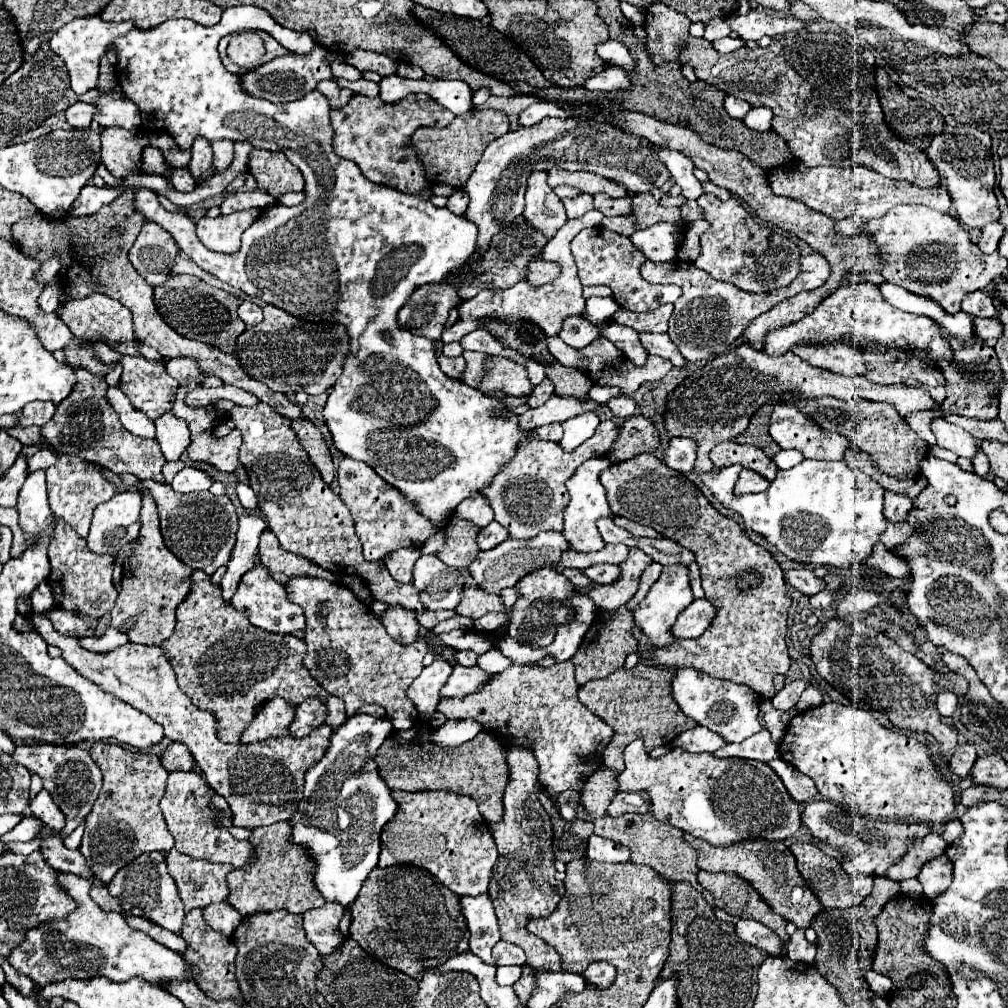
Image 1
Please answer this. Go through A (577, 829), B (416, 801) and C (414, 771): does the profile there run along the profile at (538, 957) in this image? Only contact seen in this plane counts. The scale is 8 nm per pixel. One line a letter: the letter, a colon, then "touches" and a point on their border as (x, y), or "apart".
A: touches (550, 823)
B: touches (497, 855)
C: touches (504, 789)

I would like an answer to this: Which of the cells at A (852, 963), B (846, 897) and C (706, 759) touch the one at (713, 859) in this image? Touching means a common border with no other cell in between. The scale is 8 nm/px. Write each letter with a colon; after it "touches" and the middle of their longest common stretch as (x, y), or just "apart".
A: touches (815, 915)
B: touches (804, 879)
C: touches (731, 843)

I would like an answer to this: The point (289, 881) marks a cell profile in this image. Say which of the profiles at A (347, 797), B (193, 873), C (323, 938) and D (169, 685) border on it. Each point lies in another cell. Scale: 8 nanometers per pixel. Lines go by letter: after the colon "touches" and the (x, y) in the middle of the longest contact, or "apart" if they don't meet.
A: touches (311, 858)
B: touches (227, 885)
C: touches (312, 908)
D: touches (270, 824)

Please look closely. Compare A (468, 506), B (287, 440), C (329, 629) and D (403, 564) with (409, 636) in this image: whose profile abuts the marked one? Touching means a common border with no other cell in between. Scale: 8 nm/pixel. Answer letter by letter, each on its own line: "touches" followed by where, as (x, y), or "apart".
A: apart
B: touches (402, 606)
C: touches (393, 637)
D: apart

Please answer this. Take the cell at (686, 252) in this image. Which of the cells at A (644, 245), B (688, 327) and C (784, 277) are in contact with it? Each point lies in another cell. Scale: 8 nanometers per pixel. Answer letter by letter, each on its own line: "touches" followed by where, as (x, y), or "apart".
A: touches (680, 244)
B: touches (683, 260)
C: touches (700, 237)

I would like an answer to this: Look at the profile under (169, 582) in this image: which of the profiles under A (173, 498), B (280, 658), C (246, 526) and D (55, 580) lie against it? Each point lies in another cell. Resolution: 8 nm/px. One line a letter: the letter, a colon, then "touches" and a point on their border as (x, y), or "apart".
A: touches (162, 534)
B: touches (177, 607)
C: apart
D: touches (114, 602)

